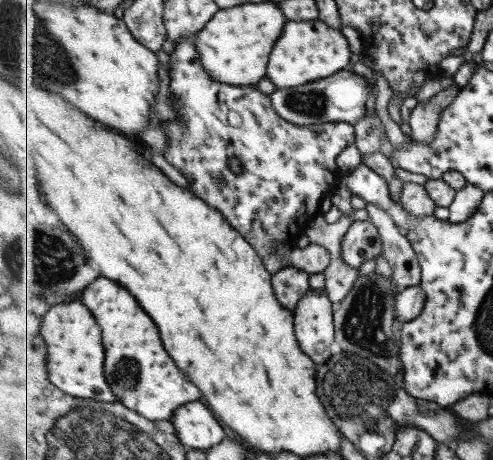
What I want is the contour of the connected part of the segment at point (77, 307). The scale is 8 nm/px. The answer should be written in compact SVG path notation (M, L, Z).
M52 303L41 306L41 333L48 346L48 373L51 382L68 395L102 402L116 402L104 375L104 345L102 329L90 309L82 303Z

